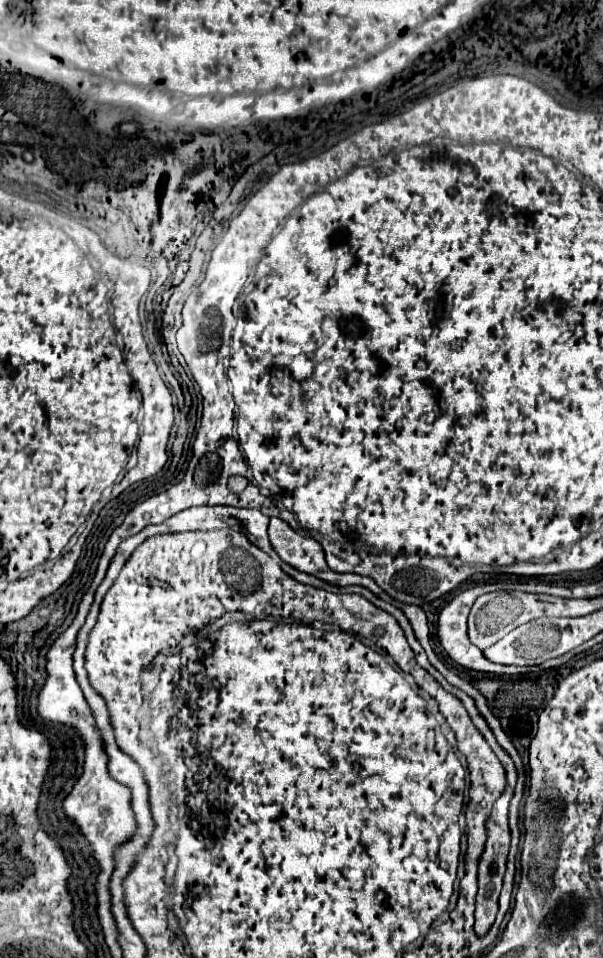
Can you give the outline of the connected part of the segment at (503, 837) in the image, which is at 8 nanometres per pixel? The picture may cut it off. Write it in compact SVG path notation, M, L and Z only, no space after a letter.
M472 713L472 719L474 719L474 725L482 731L482 735L486 737L488 745L494 749L494 753L498 755L498 759L504 763L506 771L508 771L508 785L502 793L502 797L494 803L494 811L492 811L492 817L488 821L488 841L486 841L486 849L482 853L482 859L480 859L480 865L478 865L478 897L476 897L476 923L474 923L474 931L478 937L484 937L494 919L496 919L496 911L498 911L498 895L500 895L500 889L502 889L502 879L504 879L504 873L506 873L506 857L508 857L508 849L510 849L510 827L508 827L508 807L510 807L510 799L514 795L514 787L516 787L516 779L518 779L518 773L516 773L516 767L514 767L514 761L512 757L508 755L508 751L496 741L490 725L486 723L484 717L480 717L478 713Z

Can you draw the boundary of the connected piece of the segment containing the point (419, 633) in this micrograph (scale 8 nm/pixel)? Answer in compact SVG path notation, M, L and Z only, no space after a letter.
M394 603L396 607L400 607L404 611L404 615L410 619L412 627L414 627L414 633L418 637L418 641L422 643L422 647L426 649L426 653L434 651L432 645L430 645L430 631L428 631L428 619L422 611L422 607L418 605L412 605L412 603Z

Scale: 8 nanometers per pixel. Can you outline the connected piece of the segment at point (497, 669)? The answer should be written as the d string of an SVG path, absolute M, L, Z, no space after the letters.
M497 583L478 584L466 589L466 591L462 591L462 593L458 593L458 595L442 609L442 613L440 613L440 619L438 619L438 637L440 637L442 647L448 651L448 655L450 655L456 663L460 663L462 667L468 667L468 669L474 669L474 671L496 673L496 675L520 675L520 673L526 671L526 667L508 667L508 665L490 663L490 661L484 657L484 653L482 653L478 647L474 647L474 645L470 643L468 633L466 633L466 617L468 617L468 613L470 613L470 607L474 605L474 599L478 599L478 597L484 595L484 593L493 591L497 591Z

